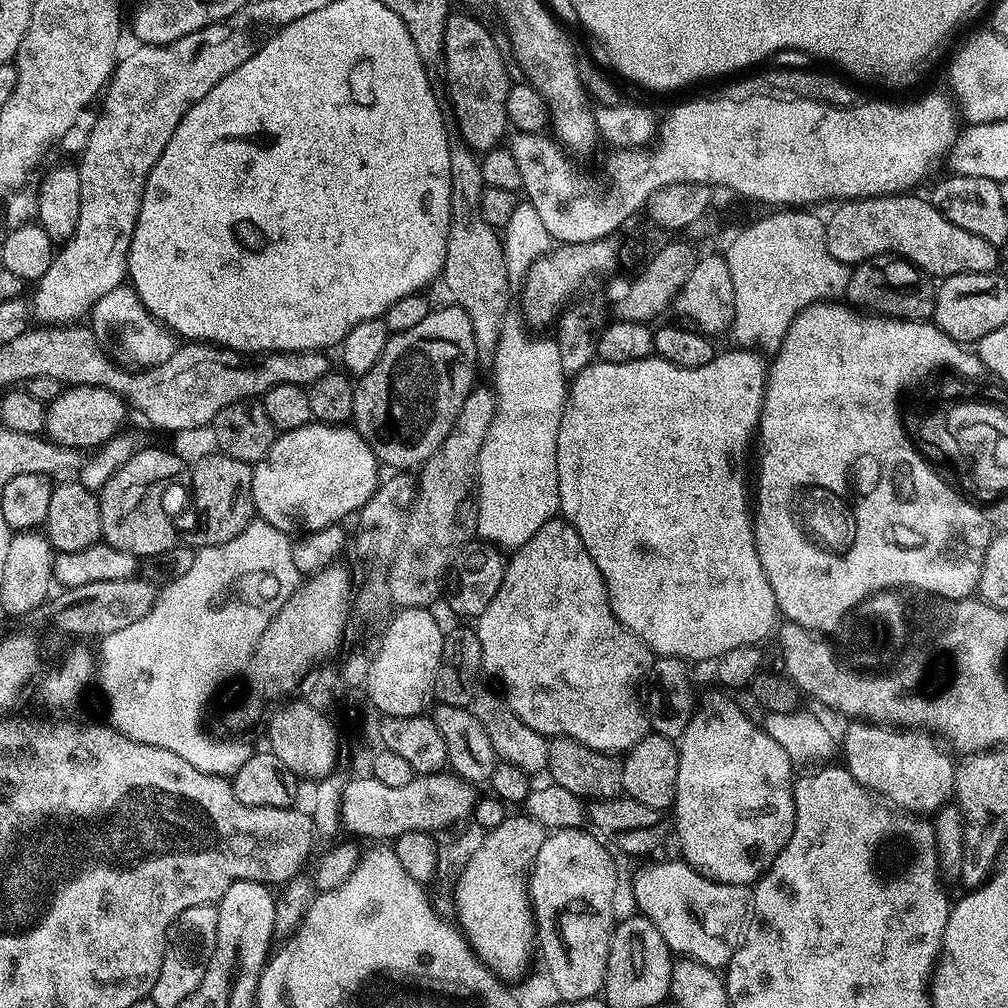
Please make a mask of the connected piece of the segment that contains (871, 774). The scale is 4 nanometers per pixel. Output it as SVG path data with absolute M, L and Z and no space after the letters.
M852 722L849 725L844 732L844 740L842 736L842 762L863 788L883 798L889 805L897 804L900 807L897 809L908 814L935 814L949 803L956 786L957 765L952 764L951 758L935 744L937 741L931 735L920 730L897 730L871 722Z

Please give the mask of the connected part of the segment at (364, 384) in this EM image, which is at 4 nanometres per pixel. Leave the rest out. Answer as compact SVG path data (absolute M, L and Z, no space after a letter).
M433 307L426 318L418 322L418 326L389 335L377 362L365 376L355 381L351 423L385 469L416 470L423 466L450 434L466 398L477 383L478 369L470 319L460 307L449 307Z

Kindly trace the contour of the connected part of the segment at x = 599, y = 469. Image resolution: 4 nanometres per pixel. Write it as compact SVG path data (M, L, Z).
M735 350L736 352L721 351L713 360L706 362L706 366L698 366L698 370L686 370L674 366L670 362L659 358L649 358L639 360L638 362L622 362L621 364L606 364L603 362L593 362L586 366L584 370L578 373L570 380L566 388L566 399L564 401L564 413L562 414L562 422L558 426L558 450L556 451L556 469L558 470L558 494L560 495L560 512L563 519L569 524L573 524L578 530L578 534L582 538L582 542L586 546L586 550L590 554L590 558L594 558L594 566L598 566L598 570L604 579L604 585L608 591L608 601L614 610L614 614L622 622L622 626L626 626L642 643L648 645L653 653L664 656L681 656L684 660L712 660L724 656L730 650L734 650L738 646L746 646L747 644L759 645L760 640L764 640L777 627L778 609L776 607L776 599L774 598L774 590L770 590L770 582L766 582L766 574L762 570L762 562L758 562L758 550L754 546L754 534L752 533L753 513L750 511L750 500L748 504L748 488L744 485L744 455L748 452L748 443L753 443L754 433L757 431L760 422L760 411L764 405L764 387L768 381L766 371L766 360L763 355L757 354L751 350Z

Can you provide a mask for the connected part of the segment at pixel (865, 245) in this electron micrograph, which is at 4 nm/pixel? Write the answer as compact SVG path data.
M893 194L890 196L866 196L855 200L846 200L839 205L840 208L832 217L827 217L824 237L826 238L826 250L838 258L838 262L855 266L872 256L881 256L884 252L890 252L921 268L933 278L943 278L954 274L986 274L996 272L1000 266L999 247L986 238L978 238L978 234L970 234L970 230L962 230L962 226L954 226L954 222L942 215L933 206L931 199L916 194Z

